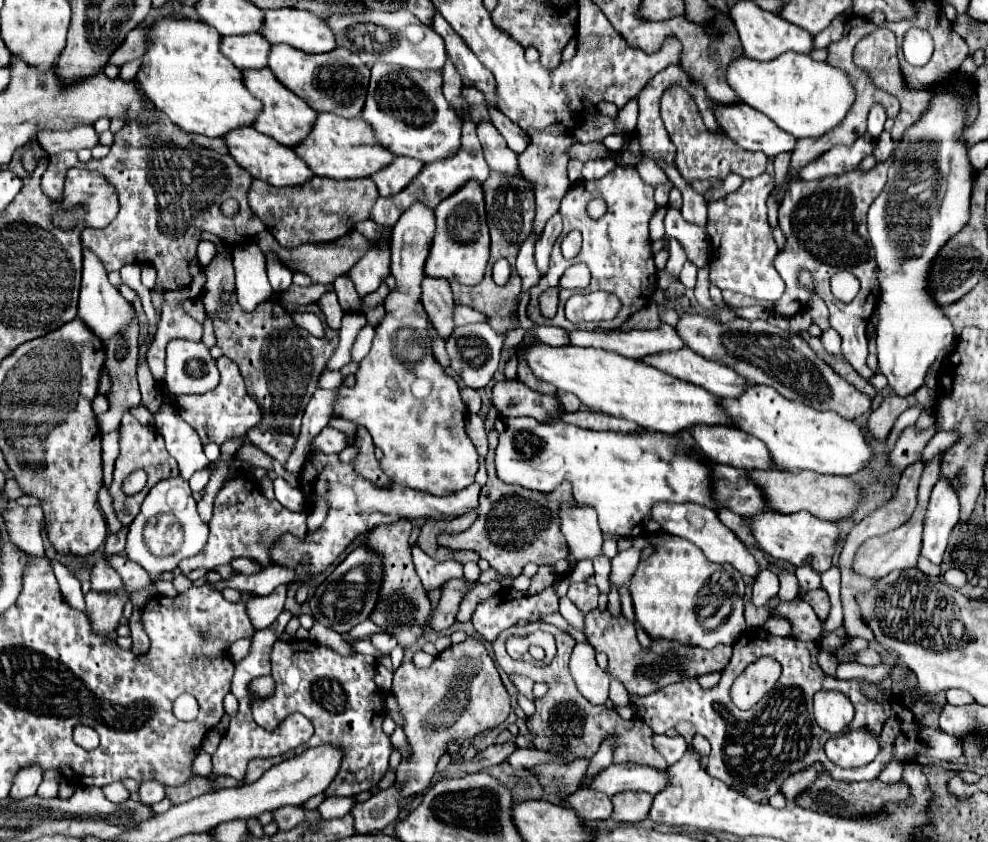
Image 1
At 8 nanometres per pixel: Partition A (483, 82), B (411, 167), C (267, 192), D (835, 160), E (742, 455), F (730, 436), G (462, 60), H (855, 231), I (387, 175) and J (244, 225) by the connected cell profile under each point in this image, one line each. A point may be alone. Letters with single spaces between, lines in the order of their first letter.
A G
B I
C
D
E F
H
J

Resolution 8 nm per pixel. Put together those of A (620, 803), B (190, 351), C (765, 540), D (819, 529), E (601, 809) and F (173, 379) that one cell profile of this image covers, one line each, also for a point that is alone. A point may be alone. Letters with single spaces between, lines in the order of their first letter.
A
B F
C D
E

